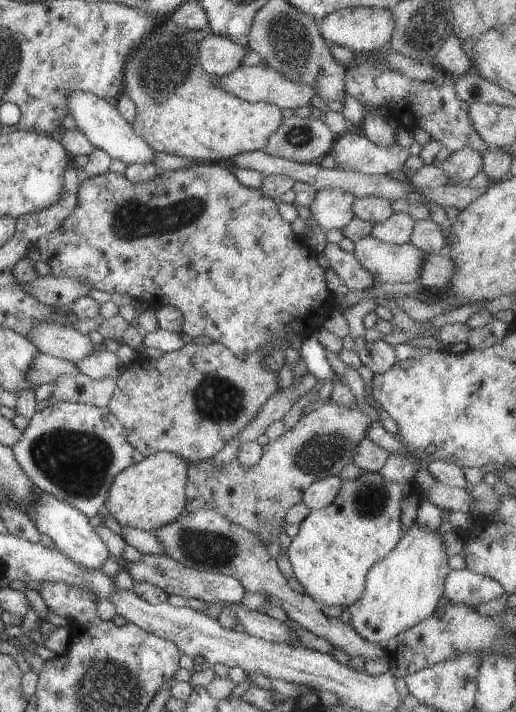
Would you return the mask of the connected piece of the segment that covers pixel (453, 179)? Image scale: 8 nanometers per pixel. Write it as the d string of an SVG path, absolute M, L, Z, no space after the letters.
M464 146L456 152L450 152L450 156L440 166L448 174L449 184L456 186L474 178L481 171L482 163L482 153L472 150L470 146Z

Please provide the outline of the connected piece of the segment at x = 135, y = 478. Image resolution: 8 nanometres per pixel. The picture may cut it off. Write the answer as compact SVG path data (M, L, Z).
M158 452L124 468L110 486L104 506L123 528L156 531L185 512L189 464L175 454Z

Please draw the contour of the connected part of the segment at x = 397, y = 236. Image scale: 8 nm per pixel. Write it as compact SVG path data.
M404 212L393 213L384 222L375 224L371 234L380 242L400 246L410 243L415 221L412 216L404 214Z

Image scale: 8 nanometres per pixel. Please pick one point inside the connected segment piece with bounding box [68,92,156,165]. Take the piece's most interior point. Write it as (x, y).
(100, 120)

